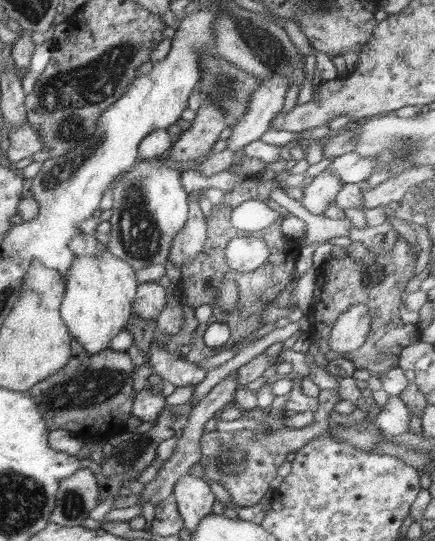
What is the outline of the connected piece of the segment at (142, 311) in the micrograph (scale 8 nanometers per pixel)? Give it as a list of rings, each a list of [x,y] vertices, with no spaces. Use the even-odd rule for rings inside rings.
[[[141,282],[132,301],[132,311],[137,317],[156,320],[166,304],[167,288],[158,282]]]

